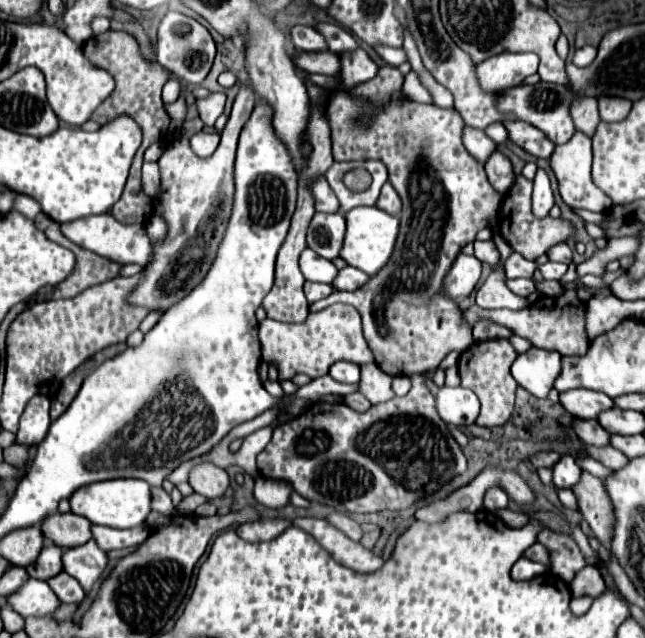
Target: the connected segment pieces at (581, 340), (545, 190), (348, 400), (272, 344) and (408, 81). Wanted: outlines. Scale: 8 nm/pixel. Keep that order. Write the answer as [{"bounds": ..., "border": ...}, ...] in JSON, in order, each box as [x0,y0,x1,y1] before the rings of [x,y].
[{"bounds":[464,289,590,355],"border":[[[564,289],[558,297],[542,295],[536,303],[528,305],[526,309],[512,311],[512,309],[496,309],[496,311],[482,311],[478,305],[464,311],[464,317],[470,325],[476,319],[492,319],[504,327],[508,327],[514,335],[528,339],[538,349],[552,349],[560,355],[584,355],[590,347],[590,337],[586,333],[586,303],[580,301],[576,289]]]},{"bounds":[532,171,554,219],"border":[[[538,171],[536,173],[536,179],[534,179],[534,195],[532,195],[532,213],[540,219],[540,217],[546,217],[548,211],[552,209],[554,205],[554,195],[552,195],[552,189],[550,189],[550,179],[544,171]]]},{"bounds":[344,393,370,411],"border":[[[352,393],[344,397],[344,403],[356,411],[366,411],[370,407],[370,401],[362,393]]]},{"bounds":[260,305,374,381],"border":[[[332,305],[320,313],[310,313],[304,323],[280,323],[274,319],[264,319],[260,323],[260,343],[262,343],[262,361],[276,365],[278,379],[286,381],[298,373],[306,373],[312,379],[328,373],[330,365],[338,359],[348,359],[358,365],[374,361],[368,351],[368,345],[362,337],[360,315],[352,305]]]},{"bounds":[402,71,432,103],"border":[[[410,71],[406,77],[404,77],[404,87],[402,87],[402,97],[408,99],[408,101],[416,101],[416,99],[424,99],[424,103],[432,103],[432,97],[430,93],[422,87],[418,75],[414,71]]]}]

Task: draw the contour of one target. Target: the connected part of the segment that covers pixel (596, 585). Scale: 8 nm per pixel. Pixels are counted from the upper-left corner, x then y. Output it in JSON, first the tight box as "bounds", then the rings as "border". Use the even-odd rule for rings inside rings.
{"bounds":[569,565,606,599],"border":[[[587,565],[574,577],[569,589],[571,594],[573,590],[573,597],[586,595],[586,597],[596,599],[596,597],[600,597],[606,591],[606,585],[604,585],[604,579],[598,573],[596,566]]]}

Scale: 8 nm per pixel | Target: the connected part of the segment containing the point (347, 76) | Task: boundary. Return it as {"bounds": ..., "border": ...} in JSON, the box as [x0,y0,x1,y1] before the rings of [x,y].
{"bounds":[338,47,378,89],"border":[[[360,47],[354,49],[354,51],[342,51],[338,57],[340,57],[340,63],[342,63],[340,71],[342,71],[342,79],[344,79],[346,89],[350,89],[358,83],[370,81],[378,71],[378,65]]]}

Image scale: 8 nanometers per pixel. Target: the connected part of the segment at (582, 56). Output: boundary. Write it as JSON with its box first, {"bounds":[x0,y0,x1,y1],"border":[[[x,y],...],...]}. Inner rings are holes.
{"bounds":[574,45,596,67],"border":[[[584,45],[582,49],[578,49],[576,53],[574,53],[574,65],[578,65],[578,67],[588,67],[594,59],[596,59],[596,47],[592,47],[592,45]]]}

